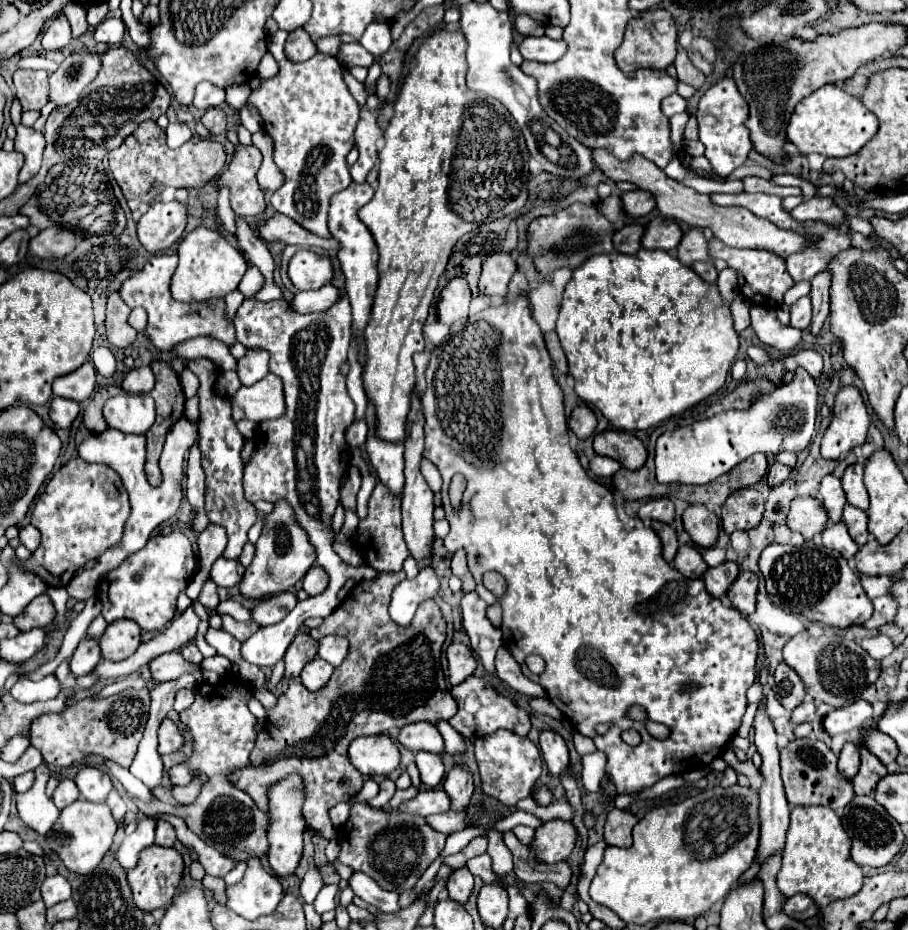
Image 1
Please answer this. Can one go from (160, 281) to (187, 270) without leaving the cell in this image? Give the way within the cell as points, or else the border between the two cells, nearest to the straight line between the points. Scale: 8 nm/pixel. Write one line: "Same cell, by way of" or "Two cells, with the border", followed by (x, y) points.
Two cells, with the border (177, 254), (179, 263), (171, 278), (171, 294), (176, 301), (193, 303), (204, 302), (211, 298), (224, 298)

